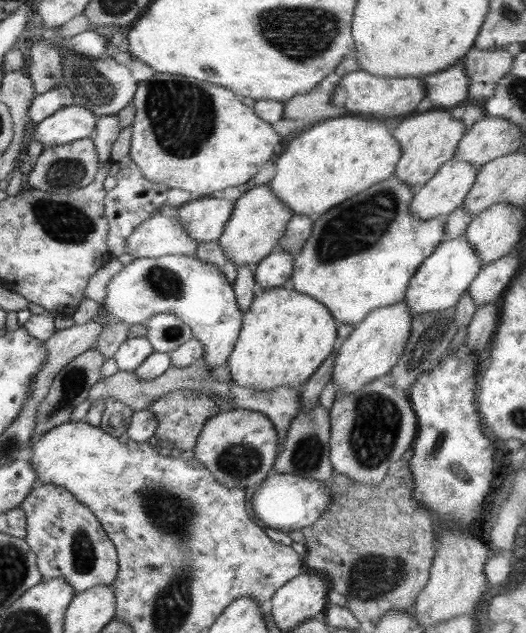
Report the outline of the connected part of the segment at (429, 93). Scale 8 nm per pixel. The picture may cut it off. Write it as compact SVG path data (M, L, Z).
M463 59L452 67L432 75L425 75L422 81L426 85L427 108L449 110L466 101L470 92L470 79L467 76Z

